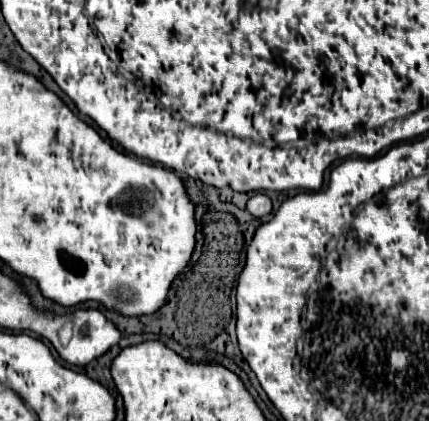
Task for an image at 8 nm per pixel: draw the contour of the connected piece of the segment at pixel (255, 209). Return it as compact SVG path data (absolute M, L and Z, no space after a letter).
M259 193L259 195L253 195L249 201L247 201L247 209L249 209L249 213L253 215L253 217L265 217L265 215L269 215L271 213L271 199L267 197L267 195L263 195L263 193Z

